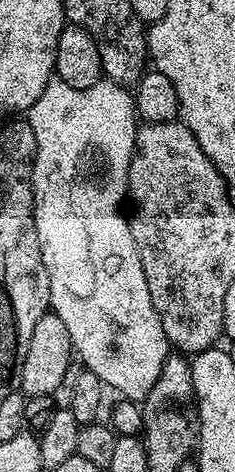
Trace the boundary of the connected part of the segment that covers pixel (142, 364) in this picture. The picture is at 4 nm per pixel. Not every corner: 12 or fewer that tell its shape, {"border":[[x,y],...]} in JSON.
{"border":[[133,93],[28,109],[32,213],[73,353],[143,401],[170,354],[128,216]]}

